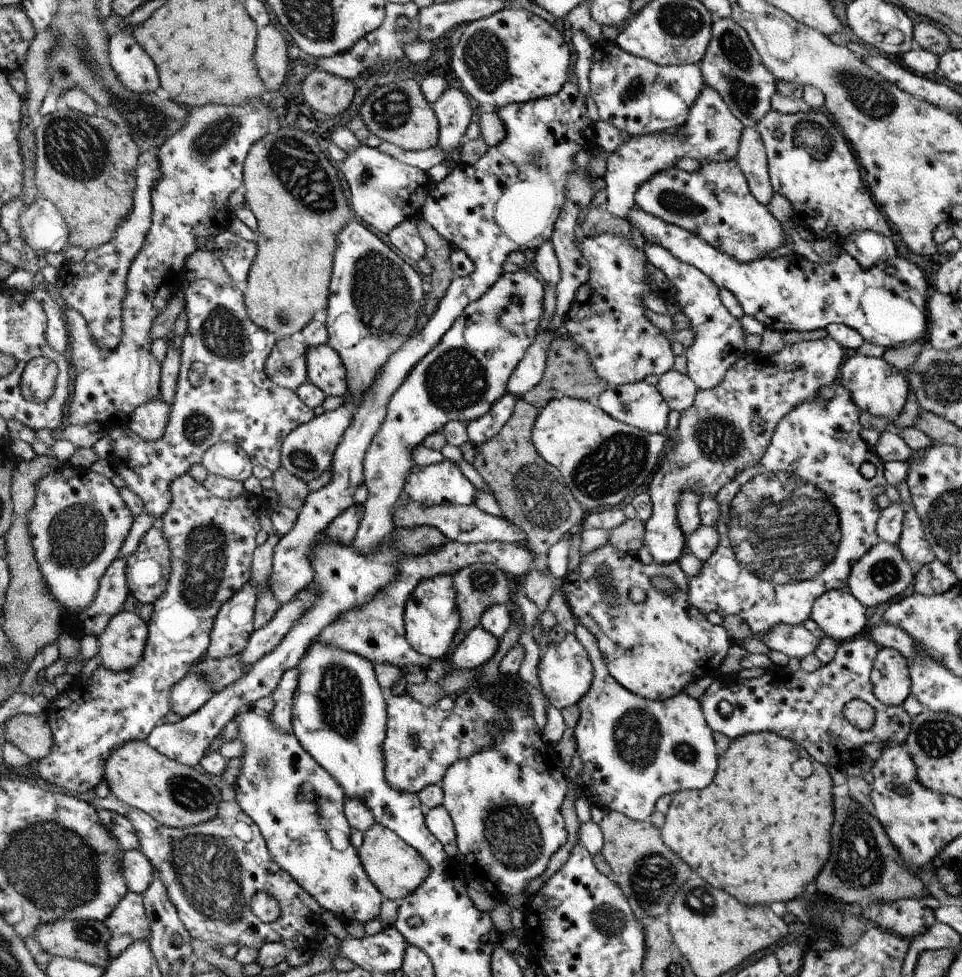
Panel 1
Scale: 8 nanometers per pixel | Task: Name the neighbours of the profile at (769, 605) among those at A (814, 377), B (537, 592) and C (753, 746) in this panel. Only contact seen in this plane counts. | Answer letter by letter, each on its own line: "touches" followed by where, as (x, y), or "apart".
A: touches (767, 447)
B: apart
C: apart

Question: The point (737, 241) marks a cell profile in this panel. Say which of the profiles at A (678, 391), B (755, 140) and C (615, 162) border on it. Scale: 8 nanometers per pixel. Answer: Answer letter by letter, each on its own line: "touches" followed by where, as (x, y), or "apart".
A: apart
B: touches (748, 183)
C: touches (649, 178)

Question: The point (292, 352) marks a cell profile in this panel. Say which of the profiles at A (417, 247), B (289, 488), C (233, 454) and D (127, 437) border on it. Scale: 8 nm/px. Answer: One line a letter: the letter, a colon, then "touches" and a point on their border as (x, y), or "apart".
A: apart
B: apart
C: apart
D: touches (267, 375)

